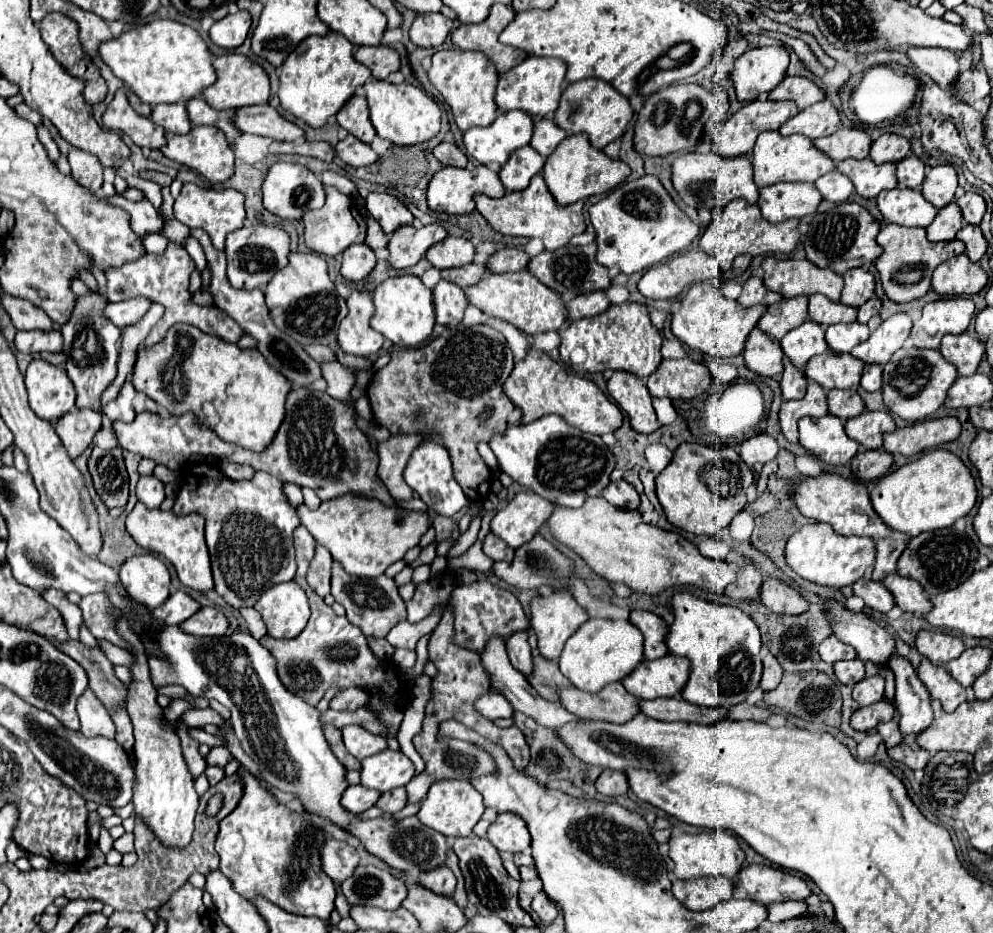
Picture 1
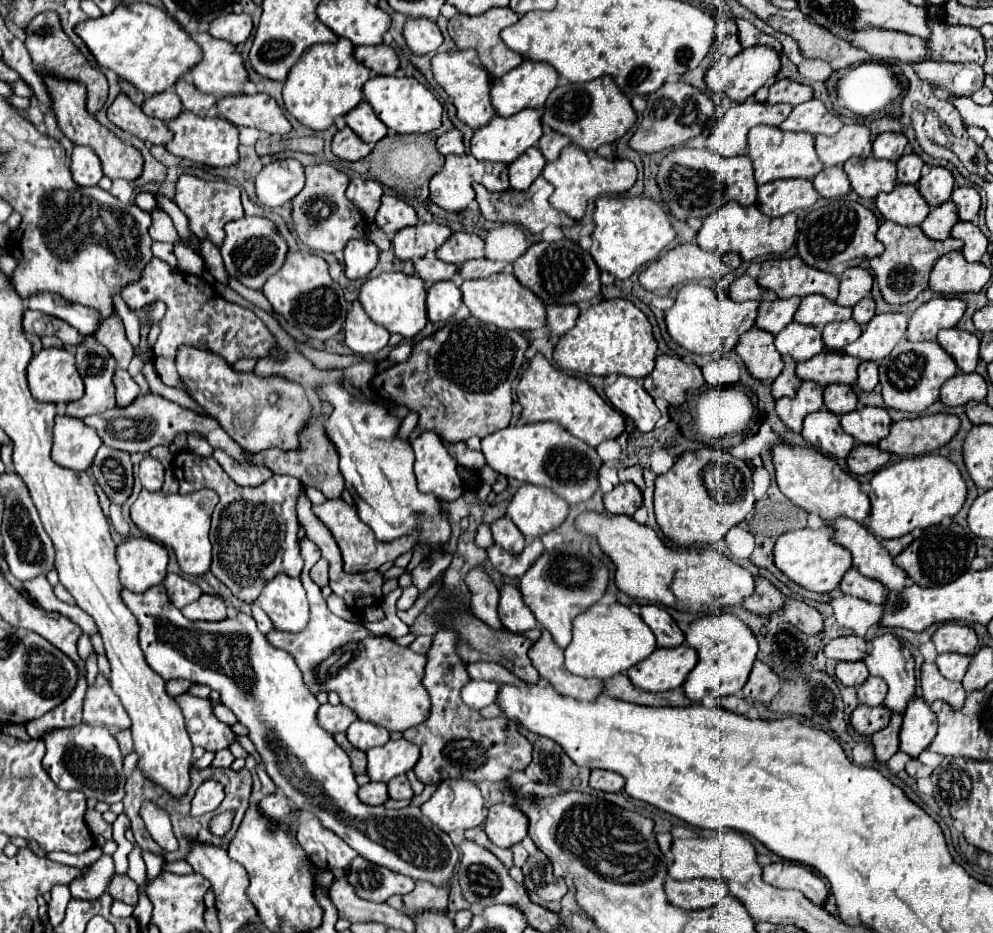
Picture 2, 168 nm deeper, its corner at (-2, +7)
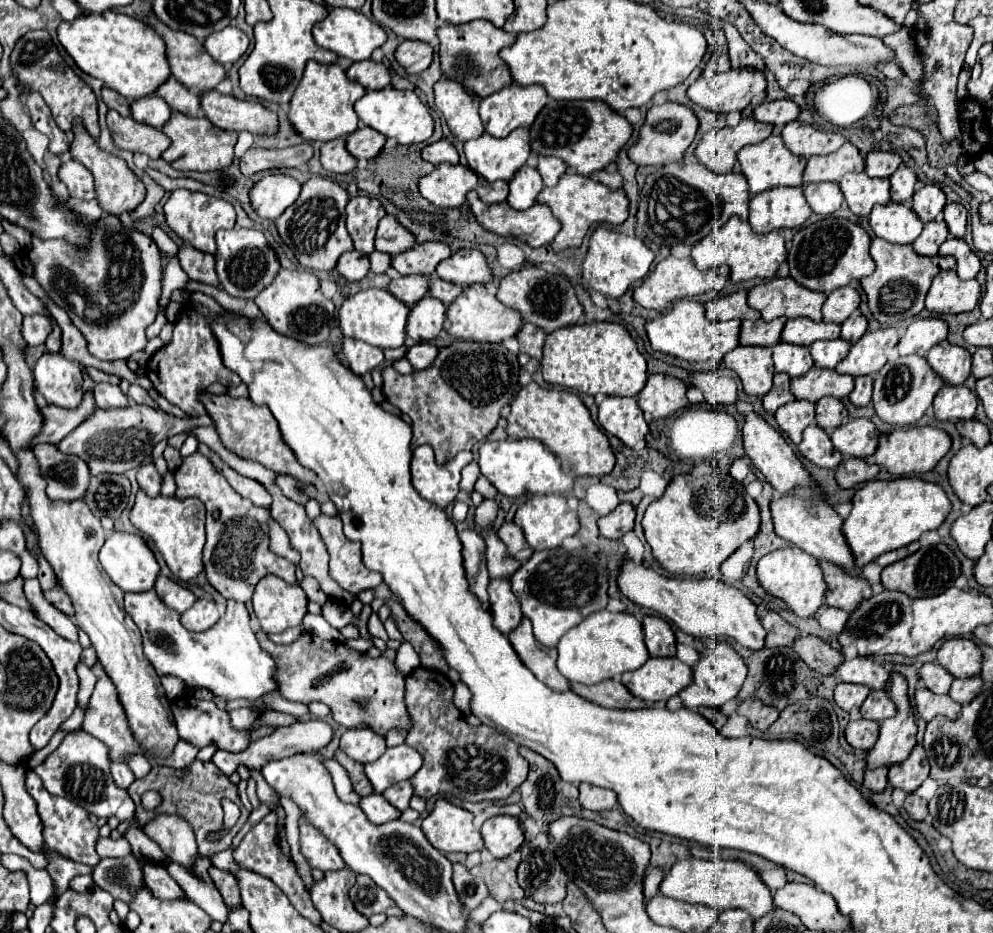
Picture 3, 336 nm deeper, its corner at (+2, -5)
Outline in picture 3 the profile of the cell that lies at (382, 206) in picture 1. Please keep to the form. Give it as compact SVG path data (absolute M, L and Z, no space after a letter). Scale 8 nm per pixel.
M393 216L381 218L377 226L377 238L375 238L375 248L379 252L397 256L405 250L411 250L415 246L415 236L407 232Z

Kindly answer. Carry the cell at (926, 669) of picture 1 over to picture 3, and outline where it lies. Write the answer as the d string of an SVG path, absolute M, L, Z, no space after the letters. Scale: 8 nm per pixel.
M919 688L915 692L915 708L925 722L929 722L931 718L935 718L939 714L947 716L951 720L957 720L961 714L961 704L951 700L951 696L933 694L927 688Z

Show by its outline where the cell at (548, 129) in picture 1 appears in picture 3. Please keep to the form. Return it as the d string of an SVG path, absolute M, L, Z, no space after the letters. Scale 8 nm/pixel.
M539 156L539 166L537 166L541 178L543 178L543 184L545 186L553 186L559 182L559 178L565 174L567 166L559 160L559 158L553 158L553 156Z

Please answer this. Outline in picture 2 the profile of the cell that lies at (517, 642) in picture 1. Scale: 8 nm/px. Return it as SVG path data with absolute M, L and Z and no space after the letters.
M505 584L501 588L499 616L503 626L513 634L525 634L527 630L533 630L537 626L537 620L531 614L531 610L525 606L521 592L511 584Z

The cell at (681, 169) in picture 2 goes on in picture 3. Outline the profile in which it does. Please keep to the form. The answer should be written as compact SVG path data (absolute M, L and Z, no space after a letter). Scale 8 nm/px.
M699 162L667 164L649 174L639 192L637 234L653 244L693 246L711 230L721 228L731 216L747 220L747 204L749 188L743 174L713 174Z

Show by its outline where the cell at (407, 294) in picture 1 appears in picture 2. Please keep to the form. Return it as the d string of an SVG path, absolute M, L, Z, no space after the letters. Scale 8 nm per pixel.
M389 272L389 274L379 274L375 278L365 280L361 286L359 302L363 304L363 310L367 316L387 328L387 332L401 334L403 338L413 338L417 336L425 326L427 326L427 316L425 316L425 282L415 276L415 274L401 274L401 272Z

